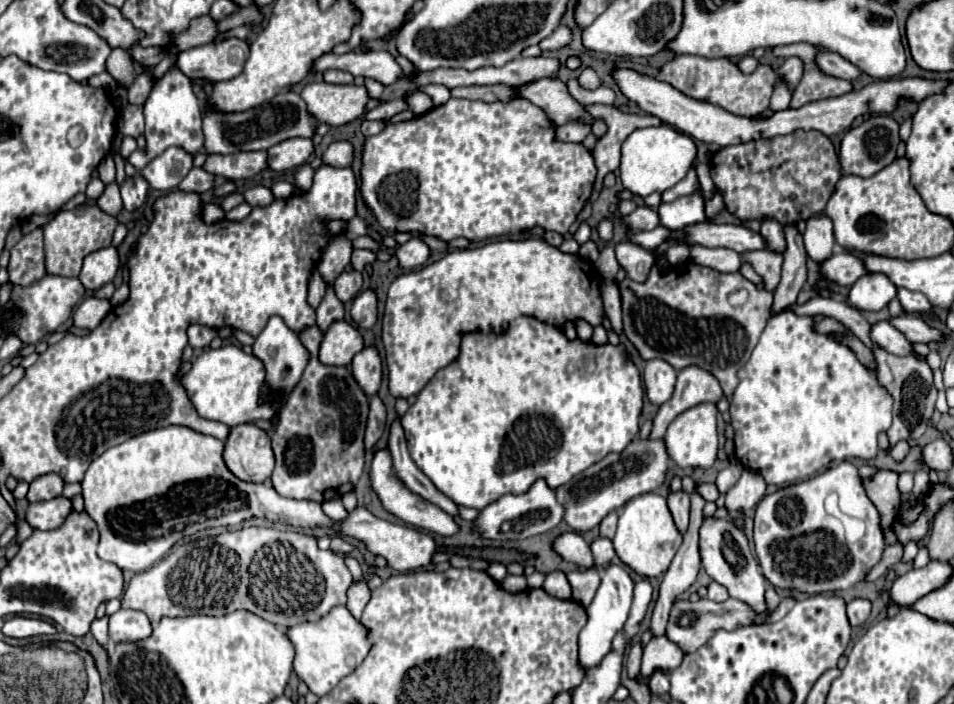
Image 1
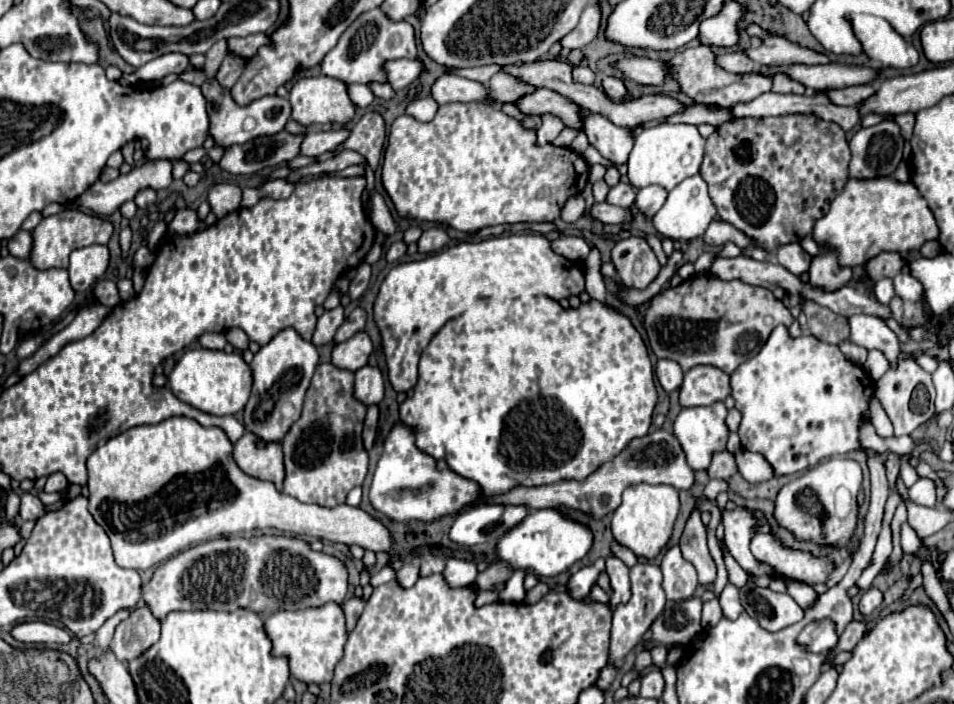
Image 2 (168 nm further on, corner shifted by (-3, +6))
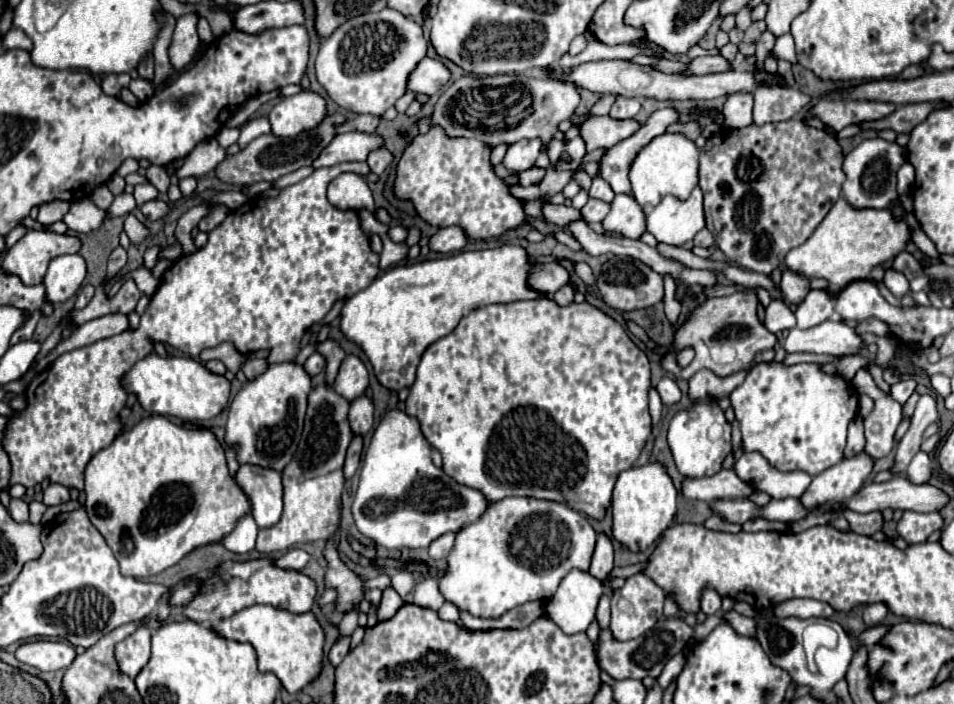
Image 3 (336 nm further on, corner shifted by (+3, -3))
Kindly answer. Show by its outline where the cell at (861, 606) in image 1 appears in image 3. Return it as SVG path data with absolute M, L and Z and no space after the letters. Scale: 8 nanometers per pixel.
M870 603L870 605L864 607L864 615L862 617L864 617L864 623L868 627L874 627L886 617L886 613L888 613L888 607L884 603Z

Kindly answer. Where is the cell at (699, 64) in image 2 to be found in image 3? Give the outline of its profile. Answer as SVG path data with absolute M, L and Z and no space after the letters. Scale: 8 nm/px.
M738 93L726 99L724 103L724 117L726 117L726 125L730 129L740 129L744 125L752 123L752 105L754 105L754 97L752 93Z

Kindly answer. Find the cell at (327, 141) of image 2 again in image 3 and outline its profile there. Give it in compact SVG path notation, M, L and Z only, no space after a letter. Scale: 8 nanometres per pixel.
M342 133L336 135L312 163L312 167L332 167L342 161L364 161L372 149L382 147L382 139L370 133Z

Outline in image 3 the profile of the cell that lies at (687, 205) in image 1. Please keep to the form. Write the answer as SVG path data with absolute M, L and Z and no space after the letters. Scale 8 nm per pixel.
M694 187L688 199L676 199L674 195L666 195L660 205L646 211L648 213L648 231L660 241L668 245L682 247L690 241L704 225L702 211L702 191Z

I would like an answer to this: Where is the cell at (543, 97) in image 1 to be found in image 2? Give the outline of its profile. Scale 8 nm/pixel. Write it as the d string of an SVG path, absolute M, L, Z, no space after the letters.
M584 110L584 132L590 144L612 164L620 166L628 162L628 154L634 146L634 128L622 128L612 124L600 114Z

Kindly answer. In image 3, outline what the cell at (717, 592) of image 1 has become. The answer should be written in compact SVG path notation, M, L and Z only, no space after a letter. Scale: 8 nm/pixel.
M732 609L732 611L722 613L722 619L724 619L736 633L754 637L754 627L756 627L756 623L754 623L752 617L744 617L744 615L740 615L740 613L736 613L736 611Z

